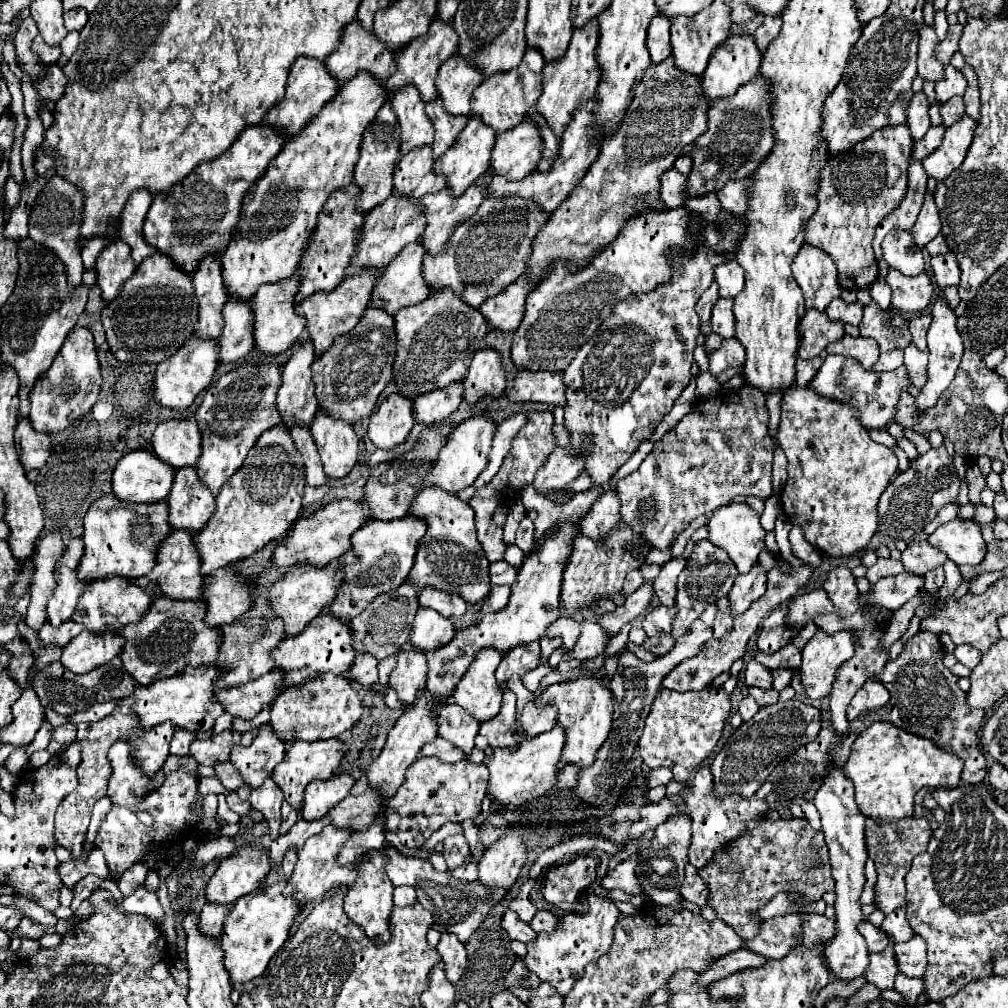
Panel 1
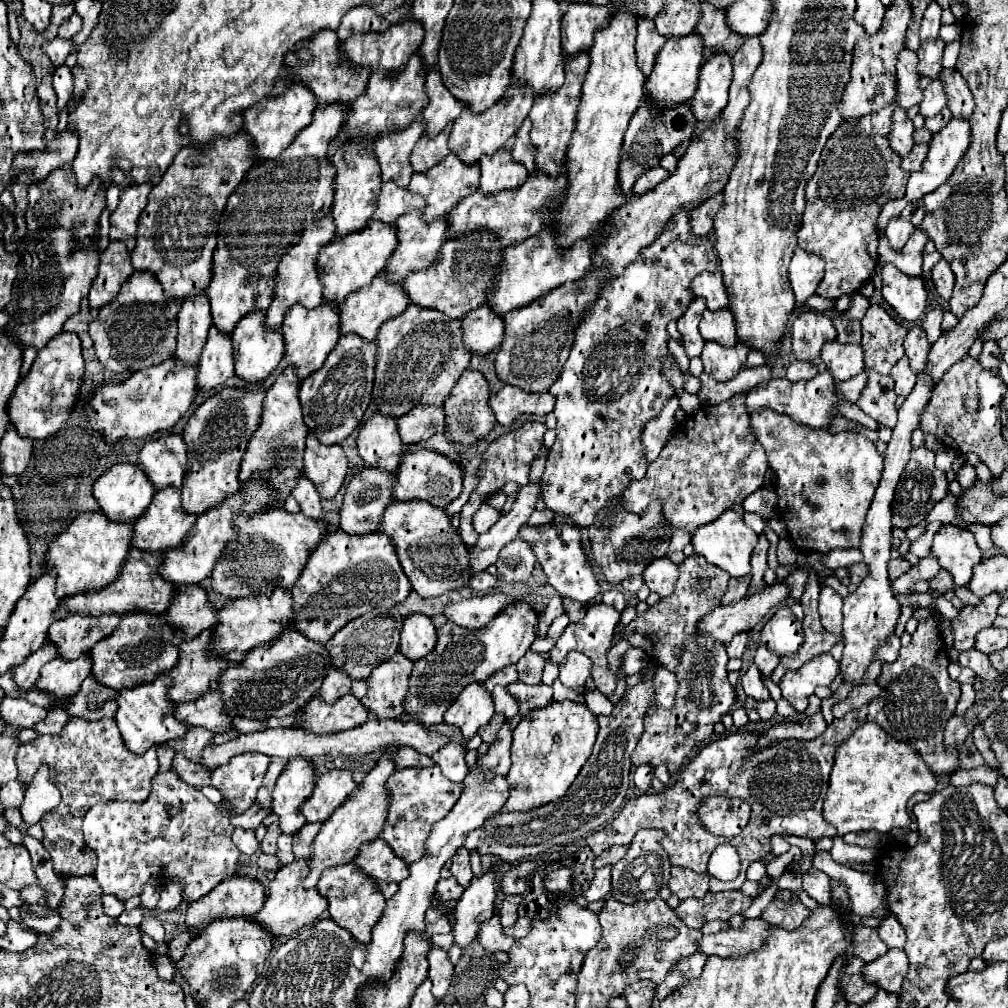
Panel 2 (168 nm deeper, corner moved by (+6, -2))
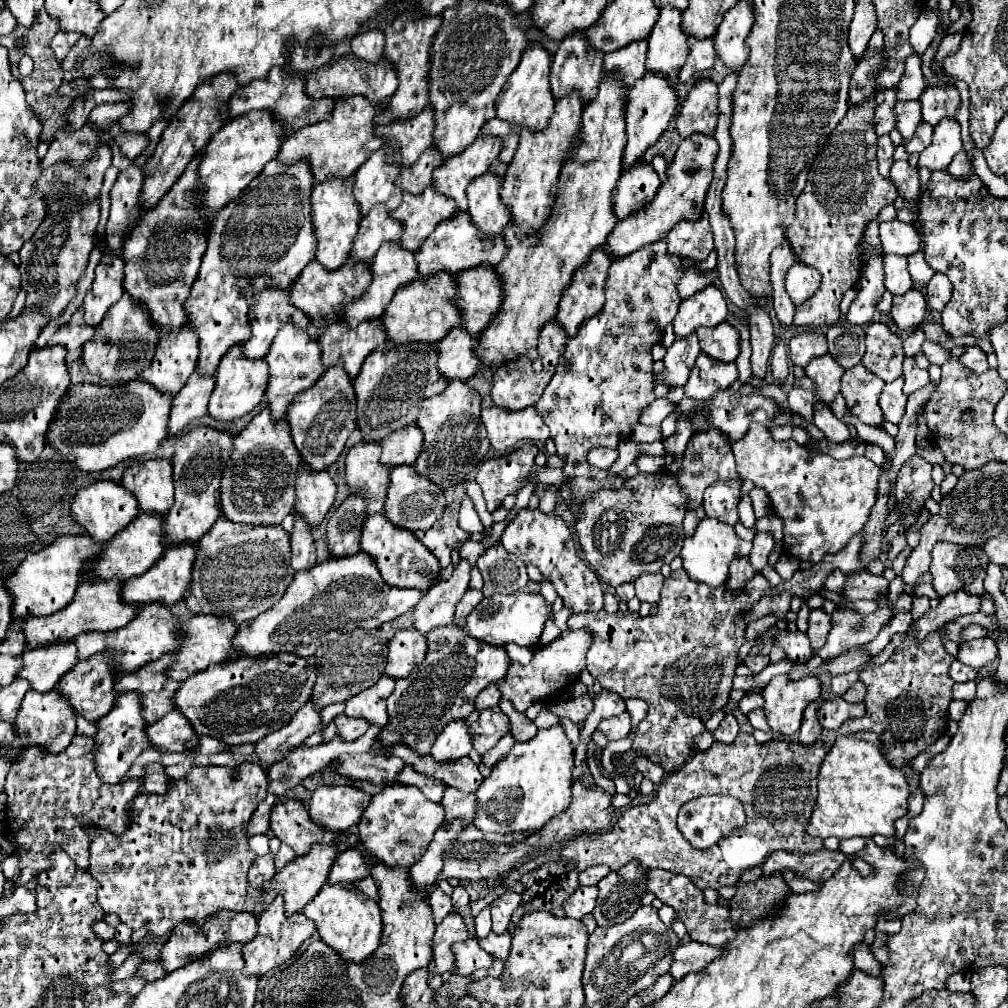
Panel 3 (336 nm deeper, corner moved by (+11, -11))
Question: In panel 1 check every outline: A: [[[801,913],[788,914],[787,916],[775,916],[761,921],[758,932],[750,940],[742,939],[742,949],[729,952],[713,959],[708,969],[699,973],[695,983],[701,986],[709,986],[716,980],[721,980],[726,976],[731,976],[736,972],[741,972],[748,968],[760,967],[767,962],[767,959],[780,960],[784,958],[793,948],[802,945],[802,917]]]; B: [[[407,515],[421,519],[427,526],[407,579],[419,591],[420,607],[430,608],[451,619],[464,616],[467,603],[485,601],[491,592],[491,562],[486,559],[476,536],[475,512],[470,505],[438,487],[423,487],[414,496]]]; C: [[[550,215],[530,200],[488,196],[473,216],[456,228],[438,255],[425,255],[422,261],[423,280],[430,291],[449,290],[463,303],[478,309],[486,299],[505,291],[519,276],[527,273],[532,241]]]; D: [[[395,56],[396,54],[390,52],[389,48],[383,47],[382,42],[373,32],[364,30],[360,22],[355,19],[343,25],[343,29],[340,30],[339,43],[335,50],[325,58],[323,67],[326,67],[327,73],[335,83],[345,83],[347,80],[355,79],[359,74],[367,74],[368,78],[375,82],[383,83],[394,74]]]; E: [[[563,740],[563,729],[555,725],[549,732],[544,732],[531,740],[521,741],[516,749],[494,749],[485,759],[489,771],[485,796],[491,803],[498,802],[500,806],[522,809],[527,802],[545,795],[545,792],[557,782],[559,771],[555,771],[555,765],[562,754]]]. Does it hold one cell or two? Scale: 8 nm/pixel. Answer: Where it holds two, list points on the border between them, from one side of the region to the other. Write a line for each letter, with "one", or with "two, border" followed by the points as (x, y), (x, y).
A: two, border (742, 949), (750, 949), (766, 959)
B: two, border (419, 591), (426, 586), (435, 587), (459, 595), (466, 603)
C: one
D: one
E: one

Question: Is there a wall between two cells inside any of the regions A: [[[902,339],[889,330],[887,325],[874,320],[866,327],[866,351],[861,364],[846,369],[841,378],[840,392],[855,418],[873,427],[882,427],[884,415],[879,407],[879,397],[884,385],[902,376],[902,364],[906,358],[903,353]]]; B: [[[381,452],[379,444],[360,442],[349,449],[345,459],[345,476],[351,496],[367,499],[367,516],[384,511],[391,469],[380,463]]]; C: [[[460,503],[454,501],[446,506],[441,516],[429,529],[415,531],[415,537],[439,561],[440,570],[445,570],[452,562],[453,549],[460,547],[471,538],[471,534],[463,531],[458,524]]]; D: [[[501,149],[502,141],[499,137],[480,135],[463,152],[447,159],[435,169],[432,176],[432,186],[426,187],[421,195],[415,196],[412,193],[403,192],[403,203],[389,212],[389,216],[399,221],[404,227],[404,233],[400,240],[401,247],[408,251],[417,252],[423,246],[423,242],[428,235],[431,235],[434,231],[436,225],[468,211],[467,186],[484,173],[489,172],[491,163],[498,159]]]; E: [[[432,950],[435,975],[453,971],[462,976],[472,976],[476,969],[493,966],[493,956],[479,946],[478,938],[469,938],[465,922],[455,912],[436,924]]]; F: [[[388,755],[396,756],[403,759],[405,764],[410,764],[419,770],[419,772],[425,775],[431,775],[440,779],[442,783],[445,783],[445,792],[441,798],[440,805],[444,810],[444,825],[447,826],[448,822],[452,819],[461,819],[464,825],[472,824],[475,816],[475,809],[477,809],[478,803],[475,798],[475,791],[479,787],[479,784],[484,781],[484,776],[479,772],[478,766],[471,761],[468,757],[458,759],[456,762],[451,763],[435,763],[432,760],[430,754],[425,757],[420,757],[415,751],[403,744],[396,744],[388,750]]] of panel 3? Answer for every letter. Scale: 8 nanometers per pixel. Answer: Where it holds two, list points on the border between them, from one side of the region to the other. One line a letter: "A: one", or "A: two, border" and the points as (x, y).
A: two, border (861, 364), (874, 373), (886, 383)
B: one
C: one
D: two, border (431, 187), (454, 201), (455, 209), (451, 213), (452, 216)
E: two, border (468, 938), (455, 942), (451, 946), (454, 955), (453, 970)
F: two, border (446, 786), (454, 786), (463, 792), (474, 794)

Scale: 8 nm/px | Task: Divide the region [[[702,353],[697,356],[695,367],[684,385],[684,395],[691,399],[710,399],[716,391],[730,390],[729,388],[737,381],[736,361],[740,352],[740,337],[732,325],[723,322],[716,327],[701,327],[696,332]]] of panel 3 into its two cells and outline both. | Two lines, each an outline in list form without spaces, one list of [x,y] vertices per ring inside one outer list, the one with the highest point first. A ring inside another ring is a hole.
[[[723,322],[716,327],[701,327],[696,334],[702,353],[720,362],[736,361],[740,352],[740,337],[732,325]]]
[[[700,353],[684,385],[684,395],[691,399],[707,400],[716,391],[730,390],[739,377],[737,371],[734,362],[720,362],[710,355]]]

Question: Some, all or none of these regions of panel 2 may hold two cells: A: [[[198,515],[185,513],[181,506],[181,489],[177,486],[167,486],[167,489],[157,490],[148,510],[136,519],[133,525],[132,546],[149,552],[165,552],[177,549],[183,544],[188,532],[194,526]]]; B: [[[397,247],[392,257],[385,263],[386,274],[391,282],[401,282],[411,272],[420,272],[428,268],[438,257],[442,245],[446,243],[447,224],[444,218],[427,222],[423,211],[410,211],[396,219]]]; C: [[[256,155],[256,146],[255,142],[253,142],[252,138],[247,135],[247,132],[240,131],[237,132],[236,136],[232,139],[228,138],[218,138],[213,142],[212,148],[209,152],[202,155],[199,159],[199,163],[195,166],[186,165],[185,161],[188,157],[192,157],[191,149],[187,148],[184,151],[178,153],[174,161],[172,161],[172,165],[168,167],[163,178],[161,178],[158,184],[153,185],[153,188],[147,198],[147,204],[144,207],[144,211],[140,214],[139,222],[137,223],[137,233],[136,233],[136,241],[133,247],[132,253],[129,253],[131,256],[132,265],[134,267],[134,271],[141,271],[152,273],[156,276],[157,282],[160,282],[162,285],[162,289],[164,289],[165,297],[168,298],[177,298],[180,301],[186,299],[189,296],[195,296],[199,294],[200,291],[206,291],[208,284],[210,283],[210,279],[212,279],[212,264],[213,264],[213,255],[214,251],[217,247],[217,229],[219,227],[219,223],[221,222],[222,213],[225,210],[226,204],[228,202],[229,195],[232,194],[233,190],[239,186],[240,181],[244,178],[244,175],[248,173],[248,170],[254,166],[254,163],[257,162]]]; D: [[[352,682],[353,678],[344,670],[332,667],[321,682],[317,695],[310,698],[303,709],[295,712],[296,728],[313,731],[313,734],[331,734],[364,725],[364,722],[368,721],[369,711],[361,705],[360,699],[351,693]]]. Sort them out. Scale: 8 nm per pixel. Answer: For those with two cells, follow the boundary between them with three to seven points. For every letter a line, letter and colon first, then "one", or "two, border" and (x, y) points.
A: one
B: one
C: one
D: two, border (350, 693), (345, 693), (332, 702), (325, 701), (316, 695)

